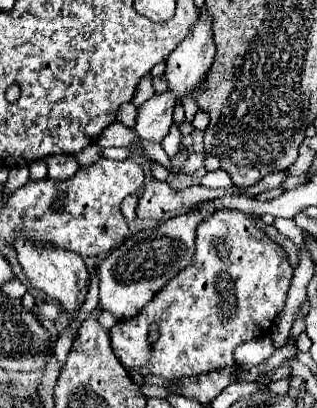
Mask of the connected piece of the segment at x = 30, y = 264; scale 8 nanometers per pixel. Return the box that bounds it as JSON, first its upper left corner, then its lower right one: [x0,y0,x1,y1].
[16,237,90,327]

